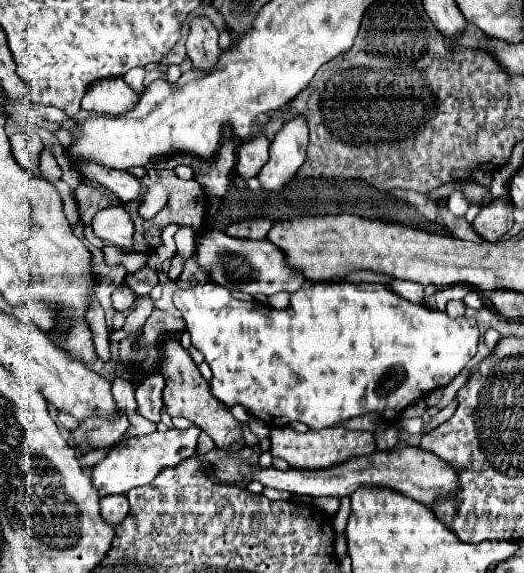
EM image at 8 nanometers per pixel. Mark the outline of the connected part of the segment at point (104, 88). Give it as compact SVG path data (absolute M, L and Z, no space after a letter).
M99 79L93 83L93 87L87 89L81 107L87 111L97 111L97 113L111 113L119 115L137 103L139 95L121 79Z

